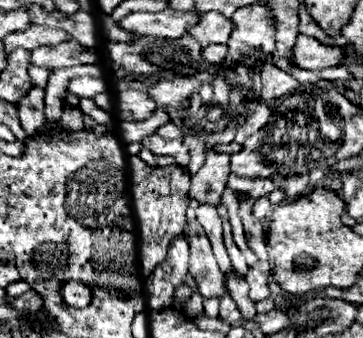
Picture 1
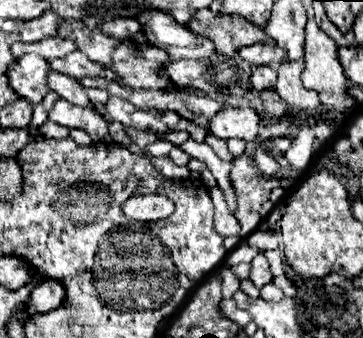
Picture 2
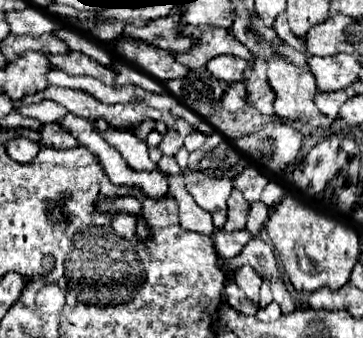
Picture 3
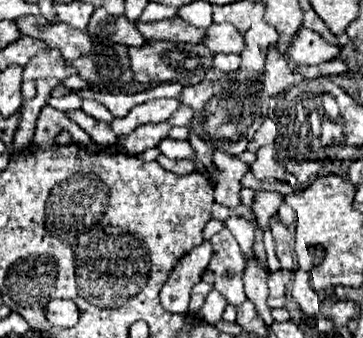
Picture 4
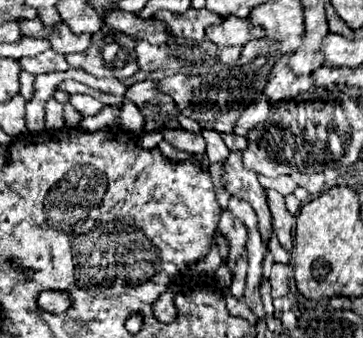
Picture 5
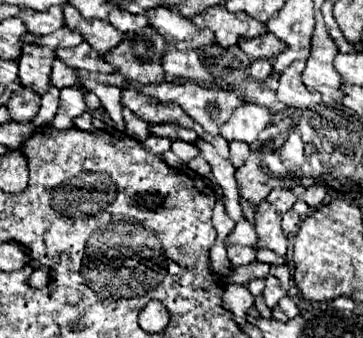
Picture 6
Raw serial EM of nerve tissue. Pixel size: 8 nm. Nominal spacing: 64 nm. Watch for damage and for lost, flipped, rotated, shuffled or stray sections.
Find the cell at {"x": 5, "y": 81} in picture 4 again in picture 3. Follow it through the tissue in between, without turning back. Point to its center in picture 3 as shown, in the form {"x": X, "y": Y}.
{"x": 26, "y": 76}

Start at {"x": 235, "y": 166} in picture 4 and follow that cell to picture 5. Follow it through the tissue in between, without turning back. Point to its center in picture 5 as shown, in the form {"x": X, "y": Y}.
{"x": 242, "y": 183}

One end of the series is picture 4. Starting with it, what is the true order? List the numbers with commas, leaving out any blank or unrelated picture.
4, 1, 5, 6, 2, 3

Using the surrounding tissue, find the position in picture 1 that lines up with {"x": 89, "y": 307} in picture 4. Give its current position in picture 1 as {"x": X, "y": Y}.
{"x": 101, "y": 291}

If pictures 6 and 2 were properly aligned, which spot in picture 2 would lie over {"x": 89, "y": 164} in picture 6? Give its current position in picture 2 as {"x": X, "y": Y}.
{"x": 86, "y": 172}

